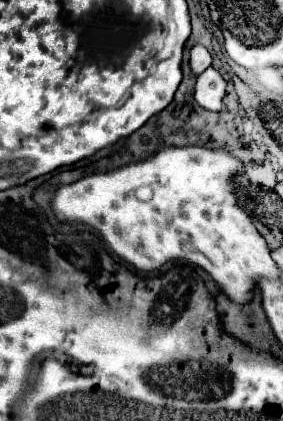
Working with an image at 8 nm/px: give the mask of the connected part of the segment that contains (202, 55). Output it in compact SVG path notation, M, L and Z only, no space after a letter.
M194 45L190 49L190 67L192 67L192 71L202 73L210 65L212 65L212 55L208 53L208 49L204 45Z

